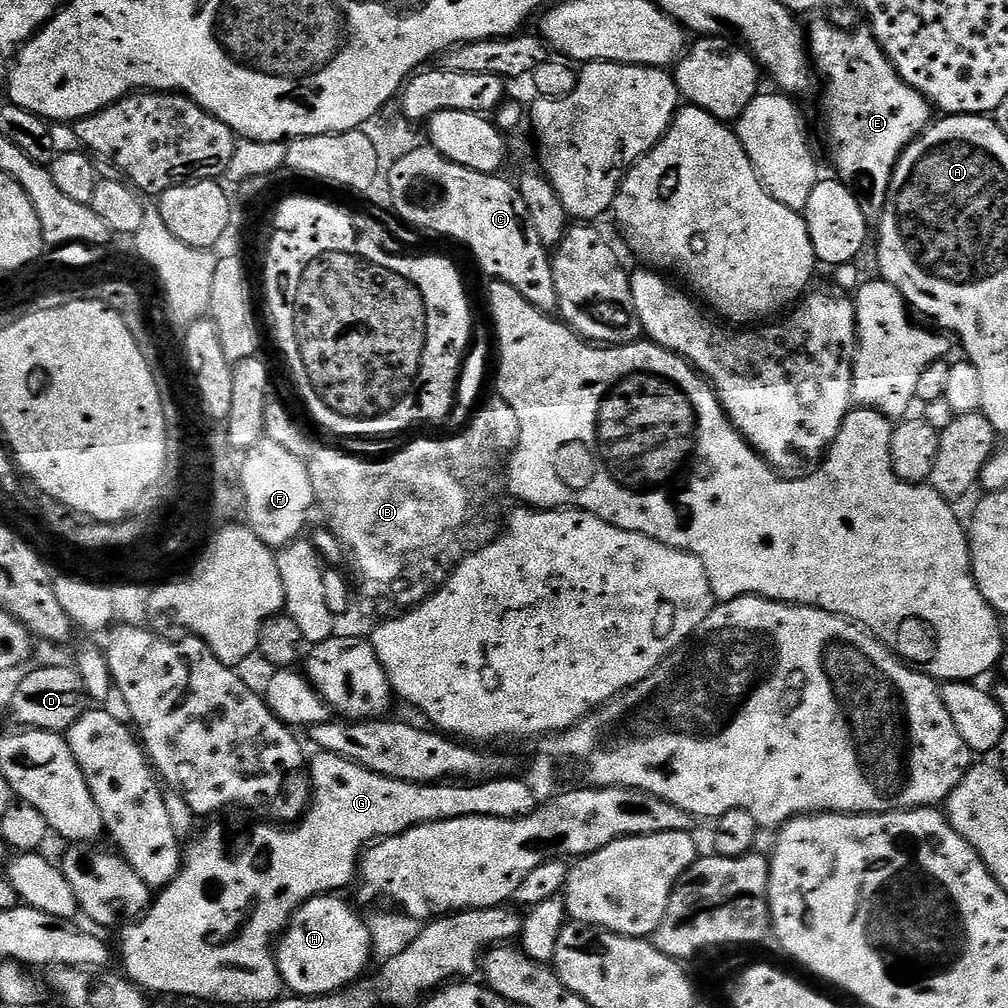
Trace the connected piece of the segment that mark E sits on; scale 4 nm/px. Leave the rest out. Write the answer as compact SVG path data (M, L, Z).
M816 18L813 20L816 21L813 22L812 29L809 27L806 32L806 43L808 45L811 63L814 65L819 79L820 76L824 79L824 128L832 135L832 160L836 163L835 175L843 180L844 183L855 192L862 206L862 214L866 214L866 218L869 222L876 222L879 221L880 216L884 212L884 207L886 206L888 187L892 181L892 171L896 169L896 163L900 161L901 154L924 133L924 129L927 128L929 124L933 123L934 115L932 116L932 112L934 113L934 105L932 105L921 92L914 90L914 86L910 86L897 74L896 67L889 62L888 56L883 49L880 48L879 41L876 40L876 37L871 31L843 32L842 29L835 28L835 26L828 21L831 19Z

